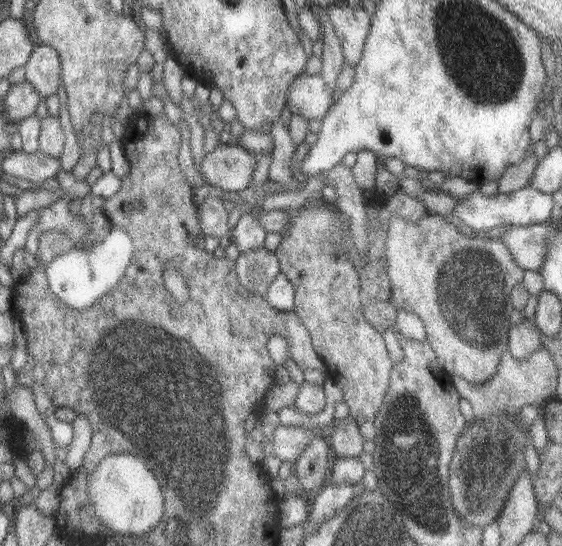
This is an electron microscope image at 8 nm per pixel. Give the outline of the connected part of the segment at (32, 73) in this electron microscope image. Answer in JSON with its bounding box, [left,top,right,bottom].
[22,44,60,99]

